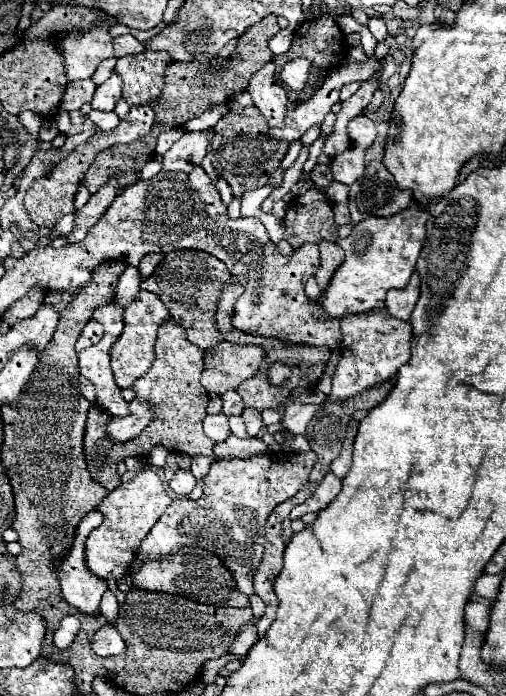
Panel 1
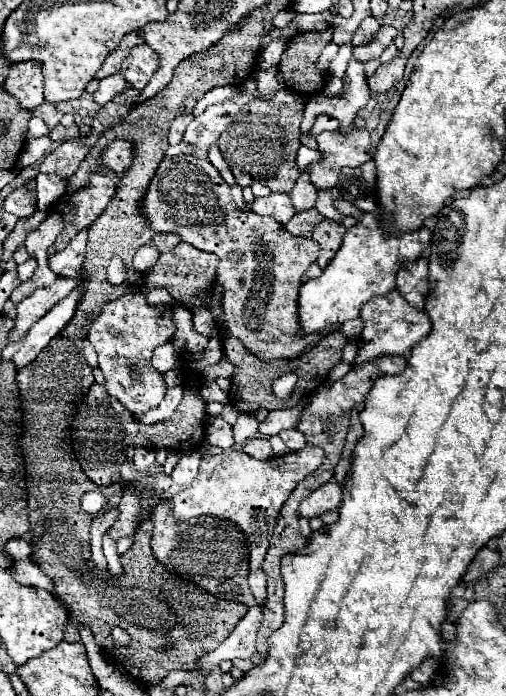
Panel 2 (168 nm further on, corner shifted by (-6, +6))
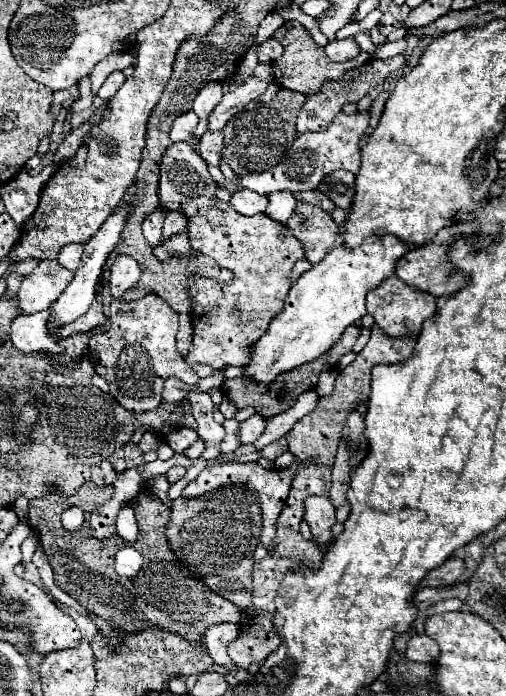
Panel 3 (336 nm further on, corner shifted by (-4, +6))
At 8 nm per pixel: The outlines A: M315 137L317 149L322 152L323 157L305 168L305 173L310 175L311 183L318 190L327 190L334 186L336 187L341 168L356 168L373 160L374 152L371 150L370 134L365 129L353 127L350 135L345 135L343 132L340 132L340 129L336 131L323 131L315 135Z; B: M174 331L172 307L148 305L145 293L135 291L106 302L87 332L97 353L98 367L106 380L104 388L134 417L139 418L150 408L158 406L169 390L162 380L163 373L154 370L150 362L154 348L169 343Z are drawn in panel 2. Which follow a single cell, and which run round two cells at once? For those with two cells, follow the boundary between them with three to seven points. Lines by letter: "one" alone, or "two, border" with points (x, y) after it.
A: one
B: one

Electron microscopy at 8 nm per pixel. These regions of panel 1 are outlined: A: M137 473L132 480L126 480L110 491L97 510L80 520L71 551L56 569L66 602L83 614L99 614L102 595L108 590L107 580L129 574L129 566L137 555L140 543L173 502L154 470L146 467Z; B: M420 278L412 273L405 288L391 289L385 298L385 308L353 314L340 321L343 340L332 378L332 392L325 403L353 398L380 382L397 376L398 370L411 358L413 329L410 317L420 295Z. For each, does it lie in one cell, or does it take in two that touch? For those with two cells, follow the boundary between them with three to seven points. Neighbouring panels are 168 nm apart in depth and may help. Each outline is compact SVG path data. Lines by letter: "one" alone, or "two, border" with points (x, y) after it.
A: two, border (97, 508), (103, 516), (103, 520), (85, 539), (84, 559), (87, 567), (106, 581)
B: two, border (384, 308), (394, 317), (408, 321)

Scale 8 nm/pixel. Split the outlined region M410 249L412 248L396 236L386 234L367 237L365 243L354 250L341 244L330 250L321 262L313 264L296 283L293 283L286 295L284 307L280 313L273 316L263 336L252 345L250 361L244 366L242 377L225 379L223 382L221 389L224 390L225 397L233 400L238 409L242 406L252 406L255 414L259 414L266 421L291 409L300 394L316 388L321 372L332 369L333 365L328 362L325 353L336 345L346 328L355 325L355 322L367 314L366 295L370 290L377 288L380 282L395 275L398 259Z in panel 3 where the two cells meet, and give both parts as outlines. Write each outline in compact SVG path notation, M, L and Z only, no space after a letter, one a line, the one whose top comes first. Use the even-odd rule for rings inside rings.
M392 234L367 237L359 248L350 250L341 244L321 262L304 272L286 295L284 307L273 316L268 329L251 347L250 361L242 377L254 383L270 384L283 372L317 360L334 347L344 331L367 314L365 302L370 290L395 275L400 257L412 249Z
M327 356L307 362L303 366L294 368L289 372L283 372L274 379L274 383L261 384L254 383L244 377L225 379L221 389L224 390L225 397L233 400L236 408L241 409L242 406L252 406L255 414L259 414L262 418L271 420L273 416L283 414L286 410L291 409L291 406L295 404L297 397L307 390L315 389L321 372L331 370L333 365L328 362Z

